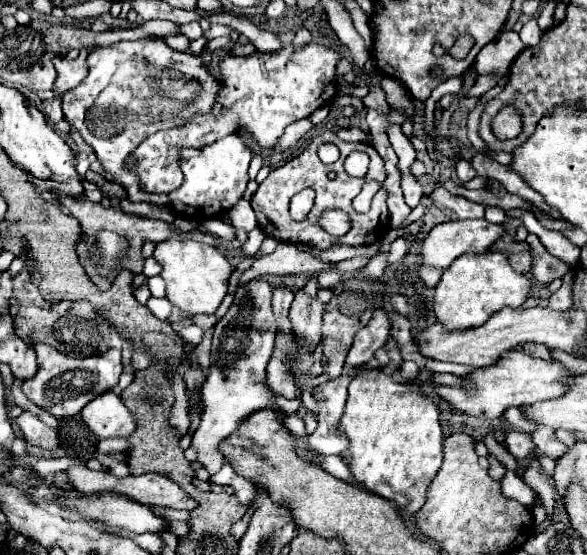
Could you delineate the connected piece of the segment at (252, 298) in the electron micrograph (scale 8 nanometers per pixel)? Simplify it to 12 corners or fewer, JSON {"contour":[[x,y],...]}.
{"contour":[[241,283],[219,319],[193,447],[213,475],[265,385],[273,287]]}

